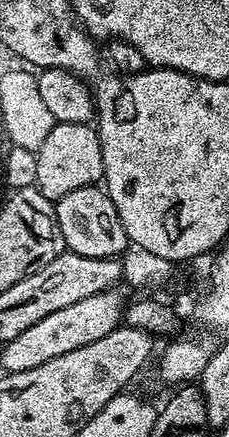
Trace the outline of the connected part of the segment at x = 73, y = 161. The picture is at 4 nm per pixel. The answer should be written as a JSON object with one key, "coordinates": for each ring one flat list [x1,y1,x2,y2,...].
{"coordinates":[[56,122,55,127,49,129,49,137,41,141,35,156,37,157,35,186,46,199,52,201,65,197,65,193,73,193,73,189,96,186,103,178,99,132,90,122,81,124]]}

